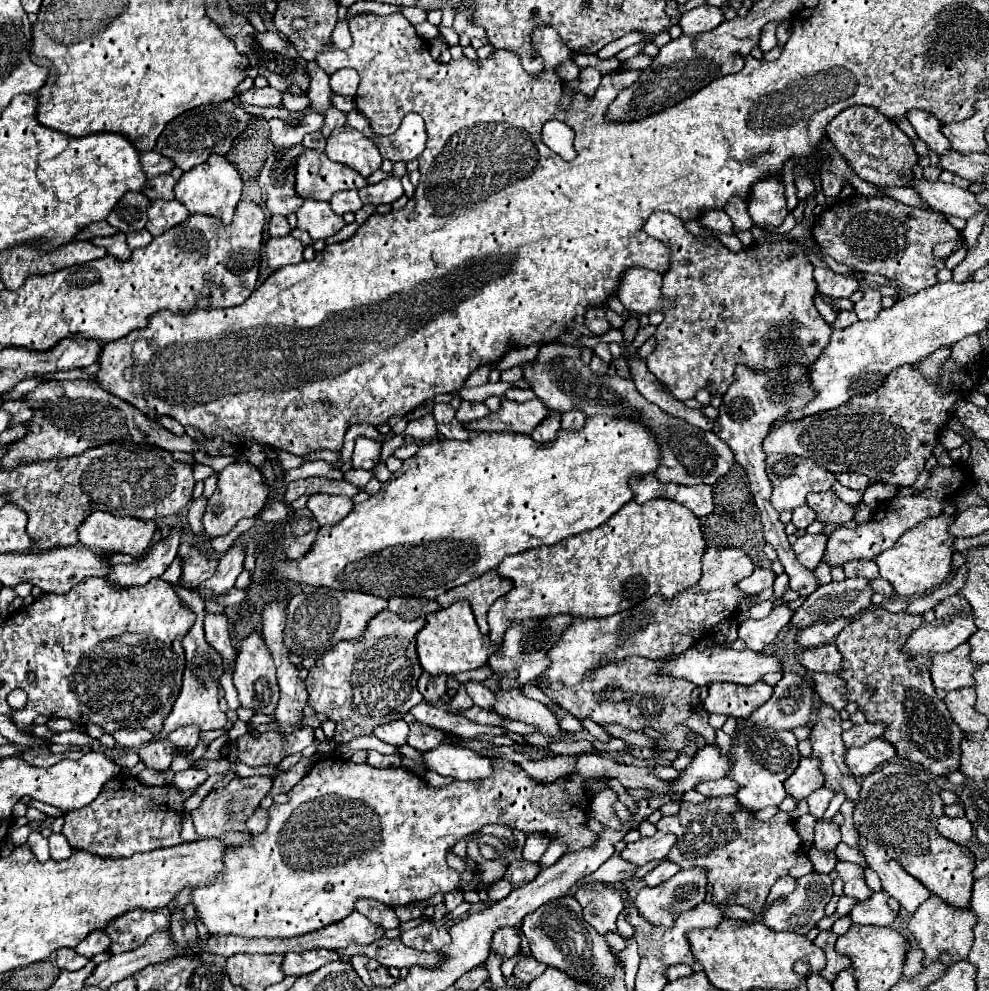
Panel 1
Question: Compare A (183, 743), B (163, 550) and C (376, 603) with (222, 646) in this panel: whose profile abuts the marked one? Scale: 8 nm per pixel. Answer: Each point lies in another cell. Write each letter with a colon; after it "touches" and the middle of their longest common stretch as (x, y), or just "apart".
A: apart
B: apart
C: apart

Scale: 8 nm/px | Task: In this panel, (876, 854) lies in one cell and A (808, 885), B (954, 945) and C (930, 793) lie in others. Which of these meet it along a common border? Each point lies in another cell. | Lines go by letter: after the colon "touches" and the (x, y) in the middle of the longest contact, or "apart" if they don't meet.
A: apart
B: touches (922, 904)
C: touches (897, 862)

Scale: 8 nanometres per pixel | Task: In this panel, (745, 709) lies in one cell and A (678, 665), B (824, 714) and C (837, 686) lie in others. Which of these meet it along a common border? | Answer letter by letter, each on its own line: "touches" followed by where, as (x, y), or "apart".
A: touches (734, 683)
B: apart
C: apart

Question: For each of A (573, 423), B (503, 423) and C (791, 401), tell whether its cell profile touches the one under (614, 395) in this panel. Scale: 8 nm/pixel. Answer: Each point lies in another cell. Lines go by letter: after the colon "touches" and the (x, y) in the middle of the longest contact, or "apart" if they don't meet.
A: touches (576, 409)
B: touches (544, 402)
C: touches (724, 442)

